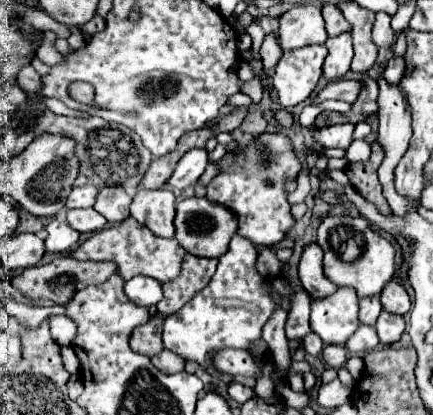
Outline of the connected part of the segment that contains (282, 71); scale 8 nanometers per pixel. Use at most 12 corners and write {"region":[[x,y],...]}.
{"region":[[326,46],[282,54],[272,76],[282,108],[310,98]]}

